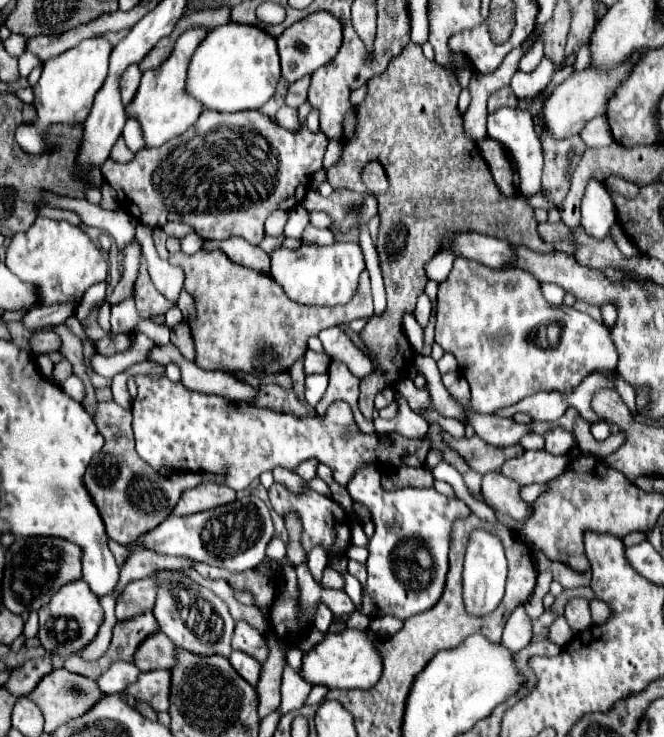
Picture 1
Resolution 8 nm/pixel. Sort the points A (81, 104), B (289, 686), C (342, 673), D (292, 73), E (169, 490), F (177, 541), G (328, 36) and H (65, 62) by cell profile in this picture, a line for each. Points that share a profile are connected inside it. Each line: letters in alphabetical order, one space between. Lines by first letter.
A H
B
C
D G
E
F

